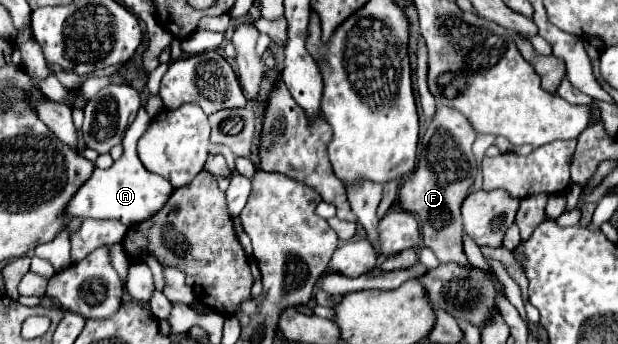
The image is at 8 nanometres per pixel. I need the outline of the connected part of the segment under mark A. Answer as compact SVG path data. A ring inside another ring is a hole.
M139 108L135 122L129 126L125 138L123 138L123 156L119 158L119 162L115 162L111 168L101 170L95 168L91 180L87 180L87 184L83 184L83 188L79 188L79 192L73 196L67 214L69 216L77 216L77 218L115 218L121 220L125 226L137 224L149 216L153 216L155 212L159 212L159 208L163 208L163 204L169 200L174 191L171 183L165 180L163 176L157 176L153 172L149 172L143 162L137 156L137 140L143 136L143 132L149 128L151 118L147 116L147 112L143 108Z

